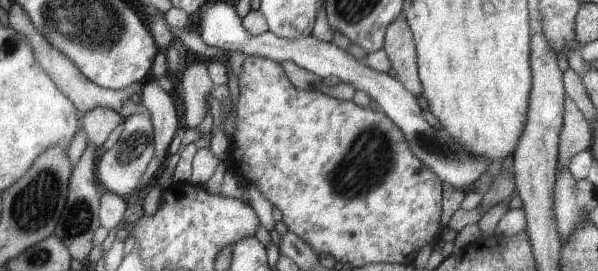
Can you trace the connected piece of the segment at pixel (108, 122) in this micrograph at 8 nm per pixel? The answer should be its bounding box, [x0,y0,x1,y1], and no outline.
[82,106,124,146]

